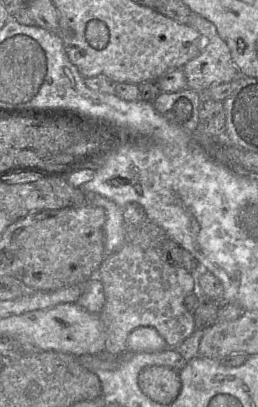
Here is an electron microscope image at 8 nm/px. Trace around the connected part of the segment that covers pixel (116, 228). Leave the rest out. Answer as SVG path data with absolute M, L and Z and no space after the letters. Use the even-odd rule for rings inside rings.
M84 192L84 195L89 204L102 207L106 212L106 222L104 225L105 256L117 252L125 243L122 209L113 201L98 193Z

